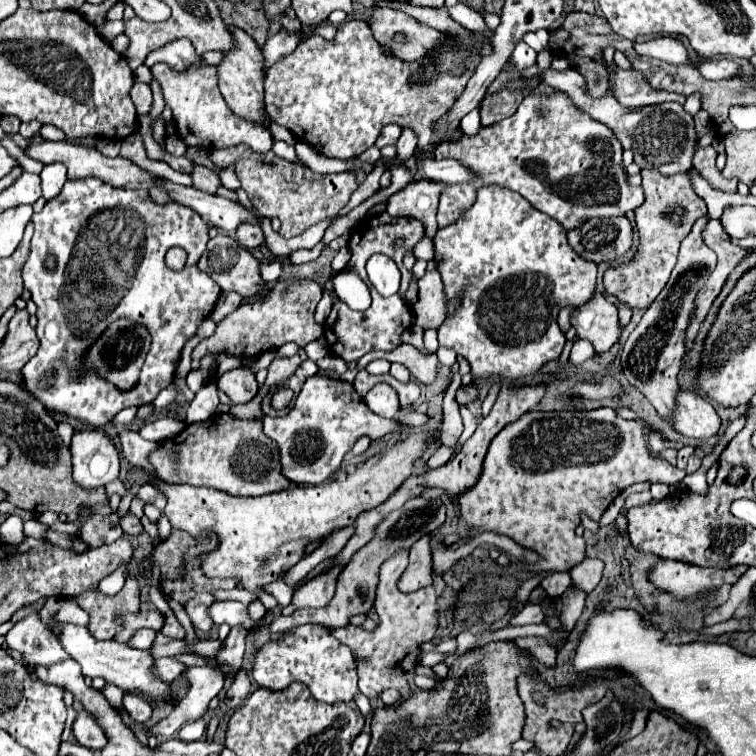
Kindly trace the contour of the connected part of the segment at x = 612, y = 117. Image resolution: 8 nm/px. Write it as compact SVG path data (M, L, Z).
M534 66L528 68L528 72L522 72L522 76L524 78L540 76L542 82L550 84L552 88L558 88L560 92L566 92L574 100L576 108L590 114L594 120L606 124L616 134L622 148L634 152L634 162L640 168L656 168L664 176L674 176L692 168L692 156L700 138L694 130L694 118L678 102L662 102L642 108L624 108L616 102L616 98L610 92L604 94L602 98L592 98L586 88L586 78L574 68L568 68L564 72L548 68L540 72L538 66Z

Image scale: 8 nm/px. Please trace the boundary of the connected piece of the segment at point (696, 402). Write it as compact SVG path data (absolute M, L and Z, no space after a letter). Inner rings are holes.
M692 390L678 392L678 408L672 416L674 430L694 442L706 442L714 438L722 426L714 406Z

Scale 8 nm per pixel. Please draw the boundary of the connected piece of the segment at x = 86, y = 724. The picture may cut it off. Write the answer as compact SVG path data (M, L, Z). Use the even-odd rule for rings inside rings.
M80 710L80 712L78 712L72 732L74 732L76 740L78 740L82 746L86 746L86 748L102 750L102 748L106 746L106 736L104 736L102 728L94 722L94 718L92 718L86 710Z

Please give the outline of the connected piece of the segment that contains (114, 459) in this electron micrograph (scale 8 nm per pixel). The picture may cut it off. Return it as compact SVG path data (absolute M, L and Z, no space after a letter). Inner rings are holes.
M100 430L74 432L72 436L74 482L84 490L96 490L118 478L120 456L110 436Z

